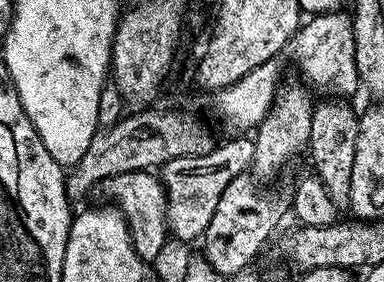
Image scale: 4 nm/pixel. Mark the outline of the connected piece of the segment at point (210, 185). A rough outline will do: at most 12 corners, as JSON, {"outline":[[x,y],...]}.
{"outline":[[236,135],[162,167],[168,232],[203,238],[222,193],[252,168]]}

